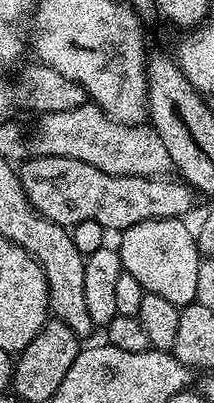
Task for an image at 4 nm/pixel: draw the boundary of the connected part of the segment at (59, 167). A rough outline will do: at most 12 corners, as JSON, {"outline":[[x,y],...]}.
{"outline":[[59,155],[17,173],[30,204],[74,229],[182,219],[178,177],[109,175]]}

